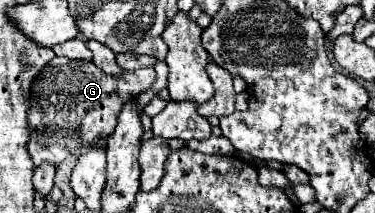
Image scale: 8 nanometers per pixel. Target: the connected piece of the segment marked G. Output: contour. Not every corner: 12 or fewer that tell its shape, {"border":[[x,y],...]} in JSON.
{"border":[[55,56],[31,84],[27,152],[59,166],[113,134],[153,68]]}

